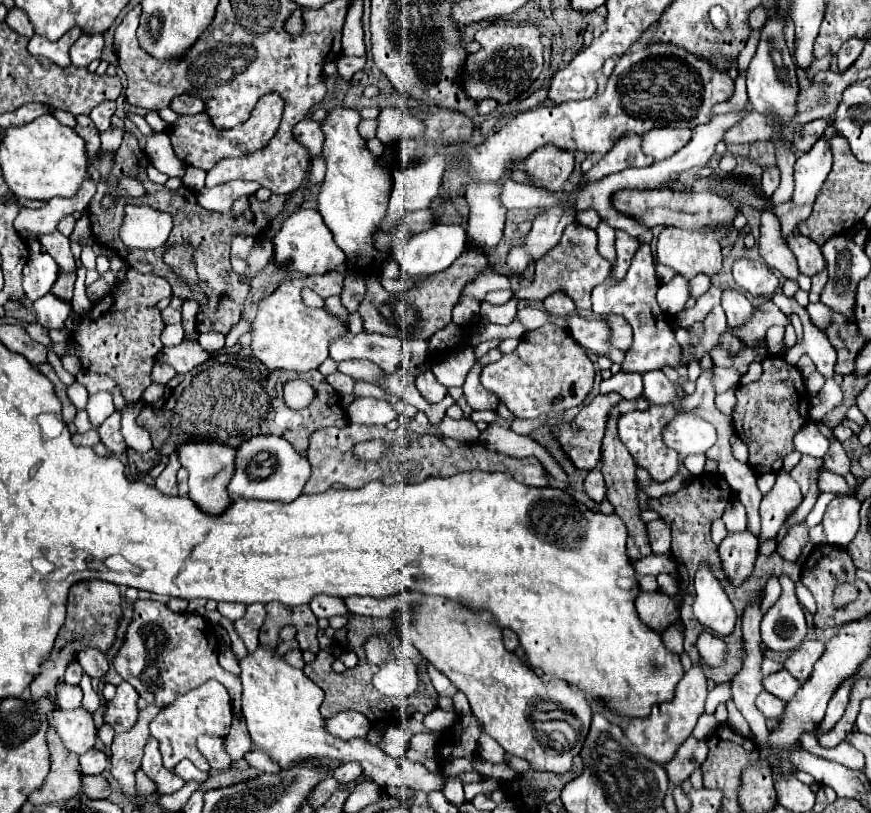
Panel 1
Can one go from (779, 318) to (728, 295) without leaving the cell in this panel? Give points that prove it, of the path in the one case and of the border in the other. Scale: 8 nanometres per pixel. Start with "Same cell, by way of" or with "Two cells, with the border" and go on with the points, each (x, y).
Two cells, with the border (732, 330), (732, 328), (740, 329), (741, 327), (744, 327), (745, 323), (748, 323), (753, 318), (756, 307)

